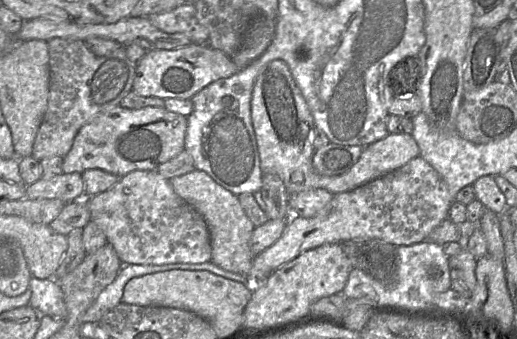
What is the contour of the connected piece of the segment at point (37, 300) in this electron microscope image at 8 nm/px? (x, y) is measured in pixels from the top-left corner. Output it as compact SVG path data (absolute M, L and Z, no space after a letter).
M31 277L29 288L32 291L28 306L33 308L41 317L49 316L64 320L67 310L64 303L61 286L50 279Z

